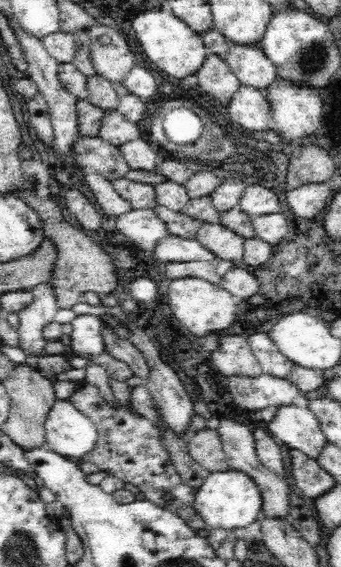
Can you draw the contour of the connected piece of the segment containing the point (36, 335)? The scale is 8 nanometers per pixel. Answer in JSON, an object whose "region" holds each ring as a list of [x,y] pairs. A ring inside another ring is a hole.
{"region":[[[53,275],[47,283],[40,283],[31,290],[34,299],[24,310],[20,310],[19,315],[19,347],[26,355],[43,355],[44,347],[48,340],[44,338],[42,329],[54,321],[54,317],[59,310],[56,294],[52,288]]]}

